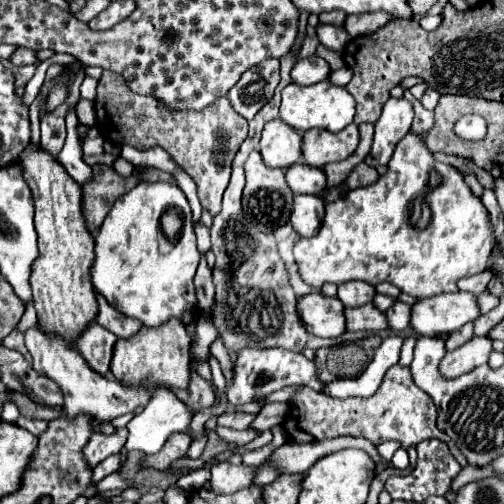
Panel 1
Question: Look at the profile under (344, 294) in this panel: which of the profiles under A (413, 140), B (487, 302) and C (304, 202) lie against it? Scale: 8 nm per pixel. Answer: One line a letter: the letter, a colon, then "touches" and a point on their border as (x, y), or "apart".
A: touches (357, 280)
B: apart
C: apart

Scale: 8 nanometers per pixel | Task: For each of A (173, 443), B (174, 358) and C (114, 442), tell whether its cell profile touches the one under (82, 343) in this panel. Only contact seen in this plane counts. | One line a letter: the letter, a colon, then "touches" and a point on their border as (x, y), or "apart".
A: apart
B: touches (112, 353)
C: apart

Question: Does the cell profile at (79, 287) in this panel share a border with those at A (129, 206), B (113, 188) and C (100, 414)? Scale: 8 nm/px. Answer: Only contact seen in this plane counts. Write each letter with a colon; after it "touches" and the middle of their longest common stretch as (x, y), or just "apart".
A: touches (93, 263)
B: touches (82, 211)
C: touches (53, 334)

